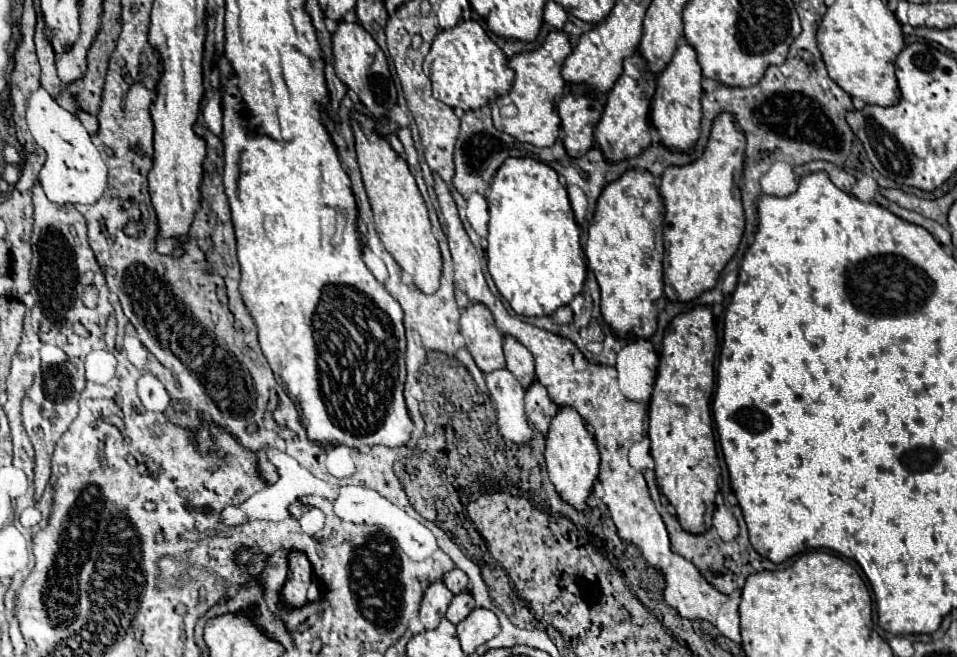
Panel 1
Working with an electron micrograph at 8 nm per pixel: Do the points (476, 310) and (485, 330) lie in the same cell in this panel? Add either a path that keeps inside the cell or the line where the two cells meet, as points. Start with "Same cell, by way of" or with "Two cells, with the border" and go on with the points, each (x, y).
Same cell, by way of (480, 321)

